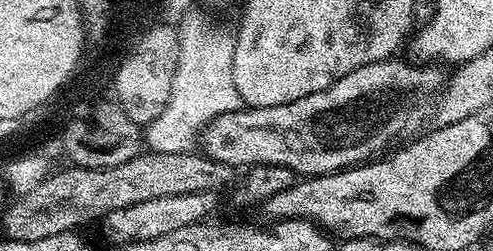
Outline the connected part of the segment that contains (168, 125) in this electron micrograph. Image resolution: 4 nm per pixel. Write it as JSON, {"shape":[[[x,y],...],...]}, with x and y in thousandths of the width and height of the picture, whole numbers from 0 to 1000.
{"shape":[[[418,64],[361,96],[365,223],[357,303],[349,315],[349,382],[316,478],[292,518],[292,566],[316,614],[375,614],[391,602],[398,554],[414,506],[438,462],[493,434],[487,367],[479,367],[479,315],[471,307],[475,135],[458,120],[432,120]]]}

